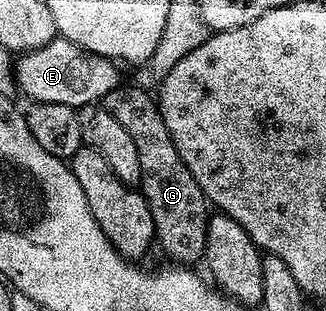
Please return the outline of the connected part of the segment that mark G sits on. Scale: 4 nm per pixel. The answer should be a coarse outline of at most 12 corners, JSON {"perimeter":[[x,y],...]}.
{"perimeter":[[116,88],[102,106],[142,165],[155,243],[180,266],[204,254],[210,205],[157,97]]}

